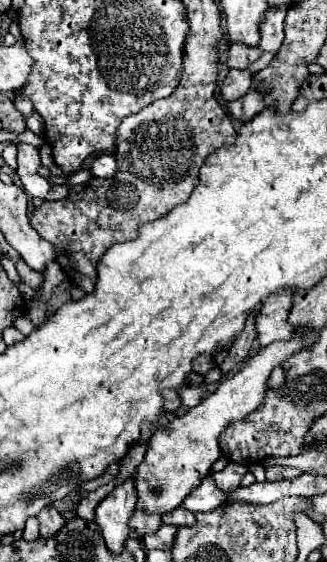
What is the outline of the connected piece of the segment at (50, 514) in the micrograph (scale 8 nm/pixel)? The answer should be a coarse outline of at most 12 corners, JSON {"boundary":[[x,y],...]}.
{"boundary":[[52,505],[36,515],[40,537],[52,537],[64,525]]}

